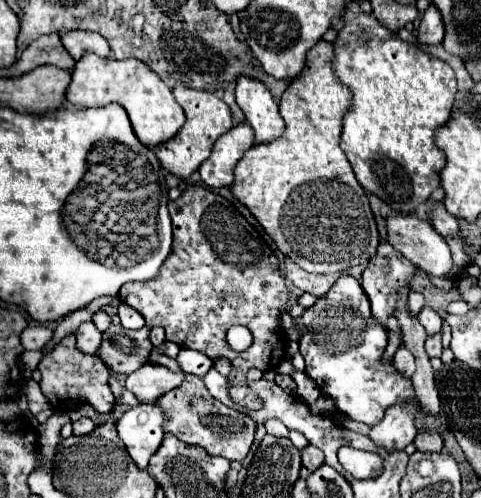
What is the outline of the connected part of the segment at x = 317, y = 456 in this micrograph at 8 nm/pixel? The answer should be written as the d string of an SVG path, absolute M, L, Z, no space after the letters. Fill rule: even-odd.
M306 446L302 450L302 468L300 468L300 476L308 478L318 466L324 464L324 454L320 450L316 450L316 446Z

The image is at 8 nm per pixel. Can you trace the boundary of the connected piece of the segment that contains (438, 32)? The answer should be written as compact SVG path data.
M428 6L426 12L422 14L420 28L418 28L418 42L422 46L436 46L444 38L444 22L440 18L440 12L436 6Z

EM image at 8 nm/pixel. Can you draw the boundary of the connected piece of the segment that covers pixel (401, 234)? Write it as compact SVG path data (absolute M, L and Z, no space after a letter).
M414 212L412 214L390 214L386 218L386 240L402 252L404 258L408 258L416 268L432 274L432 276L444 276L452 270L452 258L450 258L450 248L446 240L432 228L428 220L420 220Z

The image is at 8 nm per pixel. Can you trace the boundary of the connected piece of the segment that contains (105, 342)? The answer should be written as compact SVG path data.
M112 324L108 330L102 332L98 356L116 374L132 374L148 362L152 350L148 334L148 326L140 330L126 330L120 324Z

